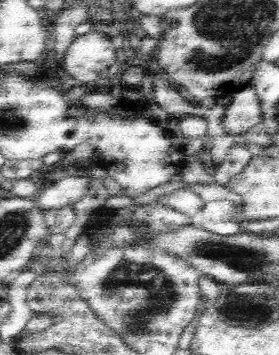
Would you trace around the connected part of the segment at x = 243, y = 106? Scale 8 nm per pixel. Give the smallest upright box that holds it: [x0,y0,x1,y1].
[225,86,263,134]

